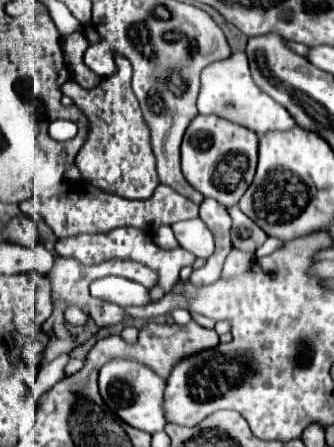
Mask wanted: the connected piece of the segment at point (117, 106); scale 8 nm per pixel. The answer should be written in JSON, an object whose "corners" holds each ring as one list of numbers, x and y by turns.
{"corners":[[115,56,117,72,105,76,99,86,85,90,69,80,63,84,63,94,69,96,89,120,89,138,77,154,77,166,83,180,117,196,145,200,159,186,155,172,155,156,151,150,149,128,141,116,139,102,131,90,131,64,125,56]]}

